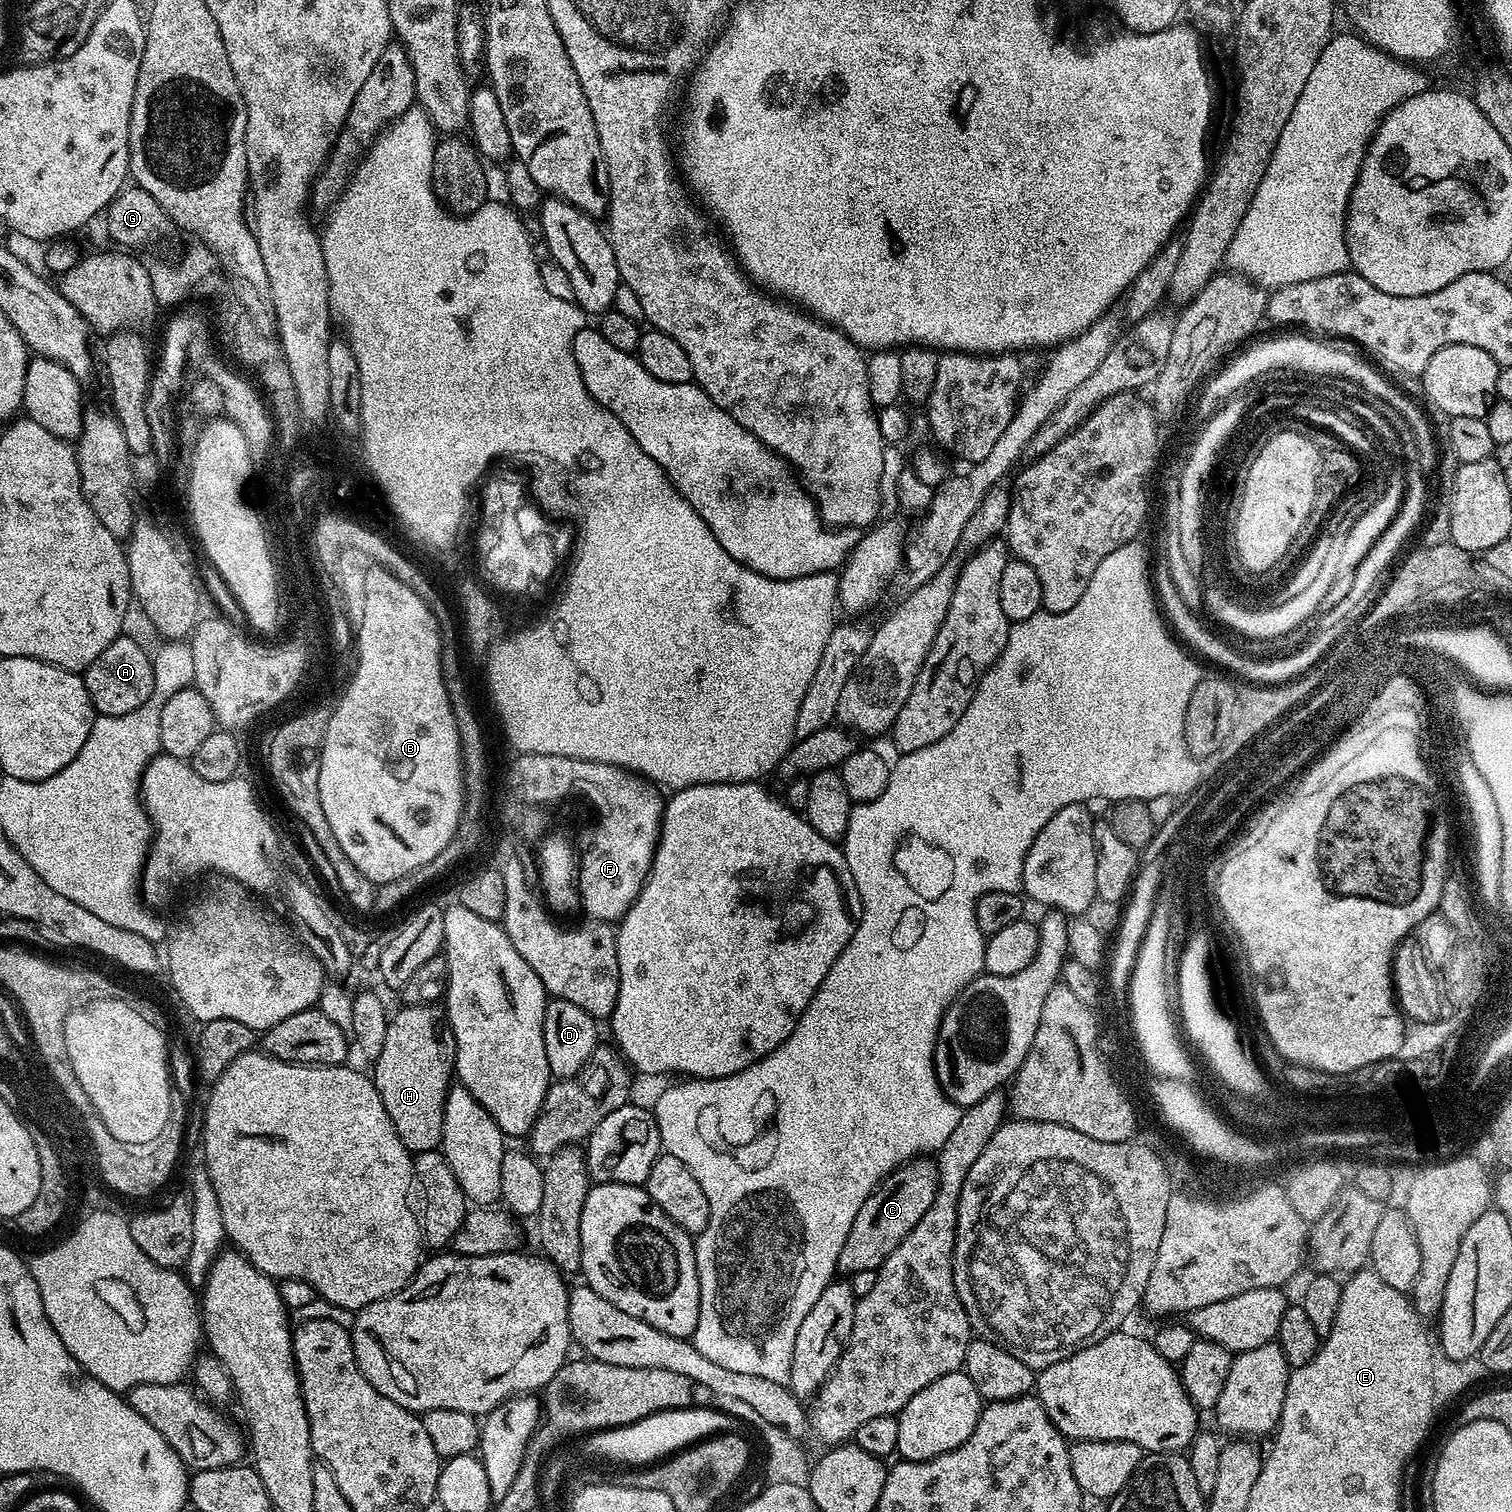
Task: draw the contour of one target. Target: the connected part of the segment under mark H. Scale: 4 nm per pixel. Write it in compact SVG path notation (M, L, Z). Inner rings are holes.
M403 1005L402 1010L389 1017L387 1024L386 1036L384 1036L384 1046L382 1052L374 1062L374 1068L377 1068L376 1076L374 1075L374 1083L378 1094L382 1098L382 1106L386 1106L386 1114L390 1114L390 1122L394 1122L394 1130L398 1130L398 1138L402 1138L402 1146L406 1146L409 1152L419 1154L422 1152L435 1152L444 1143L442 1138L442 1130L444 1129L444 1103L448 1097L448 1089L454 1080L456 1046L455 1041L443 1036L439 1032L440 1024L442 1028L442 1016L436 1012L433 1005Z

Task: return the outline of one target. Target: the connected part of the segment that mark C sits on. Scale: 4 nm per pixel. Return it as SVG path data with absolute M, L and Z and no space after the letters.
M928 1158L909 1160L880 1181L870 1198L862 1202L858 1218L854 1218L850 1234L842 1245L842 1254L838 1254L837 1273L851 1274L862 1270L876 1272L880 1269L886 1258L890 1258L890 1254L894 1254L894 1250L898 1250L900 1243L908 1237L910 1230L922 1222L922 1214L926 1214L934 1202L937 1186L936 1165Z

